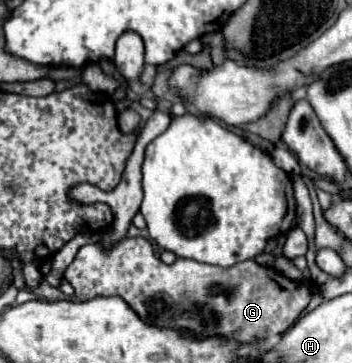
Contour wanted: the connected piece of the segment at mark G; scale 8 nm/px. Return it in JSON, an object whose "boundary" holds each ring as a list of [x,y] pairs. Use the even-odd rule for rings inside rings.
{"boundary":[[[125,237],[119,243],[115,243],[109,251],[101,249],[99,245],[85,245],[77,251],[73,263],[65,269],[63,275],[75,289],[75,297],[79,301],[89,301],[97,295],[101,297],[119,295],[137,311],[137,315],[143,321],[151,325],[187,329],[199,337],[213,337],[213,335],[235,337],[241,343],[253,343],[255,339],[265,339],[269,335],[285,333],[311,301],[309,269],[303,271],[301,281],[293,281],[281,275],[273,267],[261,267],[259,263],[255,263],[255,259],[247,259],[231,267],[217,267],[217,265],[205,265],[193,259],[177,257],[173,265],[167,265],[153,253],[151,243],[143,237],[135,237],[135,239]]]}

